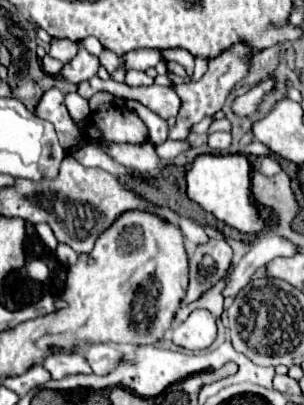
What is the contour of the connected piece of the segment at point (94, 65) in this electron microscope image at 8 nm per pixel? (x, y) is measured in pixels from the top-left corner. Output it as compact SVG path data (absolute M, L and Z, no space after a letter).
M78 42L78 52L76 52L76 56L62 66L60 76L62 76L66 82L70 82L70 84L78 84L78 82L82 82L82 80L90 80L92 76L96 76L98 68L100 68L98 58L92 56L92 54L82 46L82 42Z

